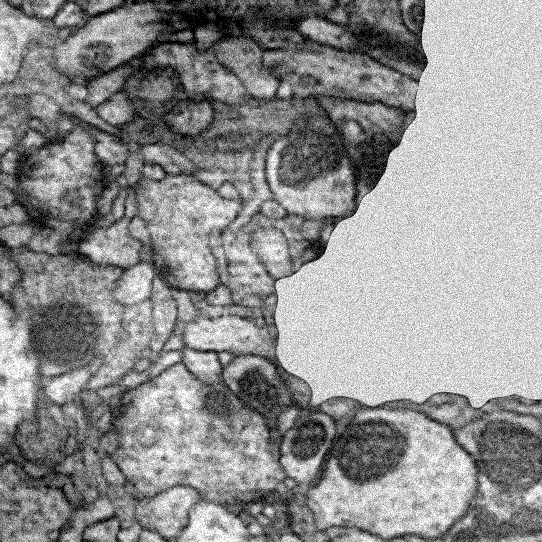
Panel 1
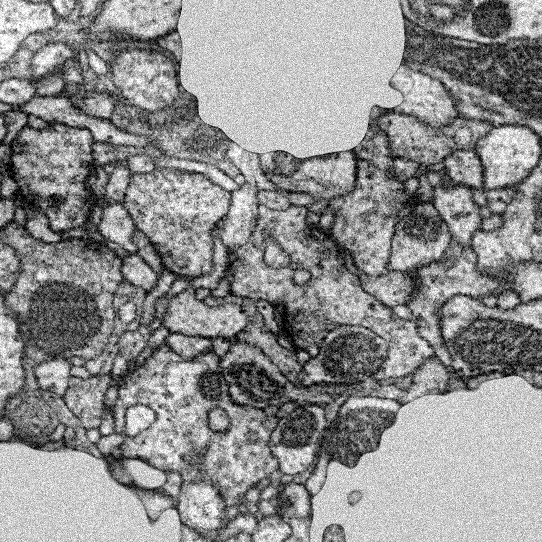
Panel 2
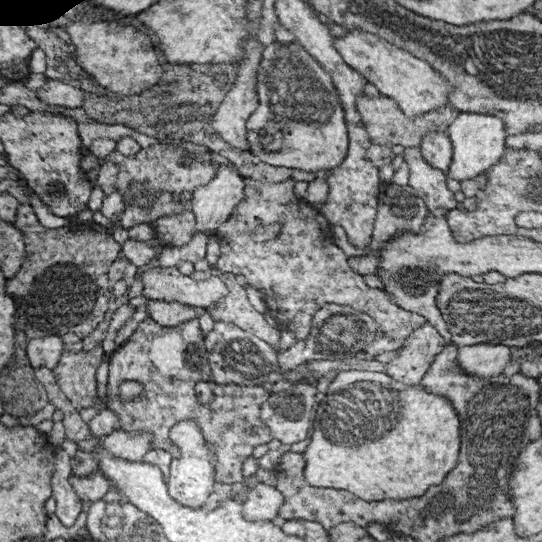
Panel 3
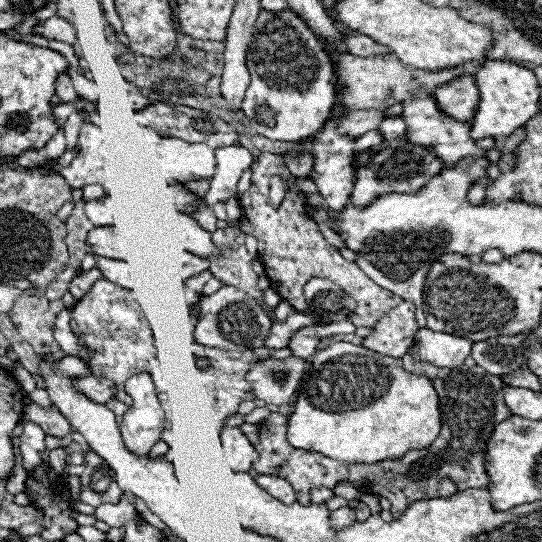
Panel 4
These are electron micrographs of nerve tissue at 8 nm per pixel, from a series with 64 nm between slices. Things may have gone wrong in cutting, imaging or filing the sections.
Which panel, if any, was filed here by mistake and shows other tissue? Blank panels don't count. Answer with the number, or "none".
none

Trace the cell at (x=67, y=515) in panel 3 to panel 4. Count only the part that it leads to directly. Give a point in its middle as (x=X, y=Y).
(x=32, y=444)

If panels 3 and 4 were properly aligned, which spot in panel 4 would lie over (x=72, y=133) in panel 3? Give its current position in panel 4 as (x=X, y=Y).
(x=60, y=66)

